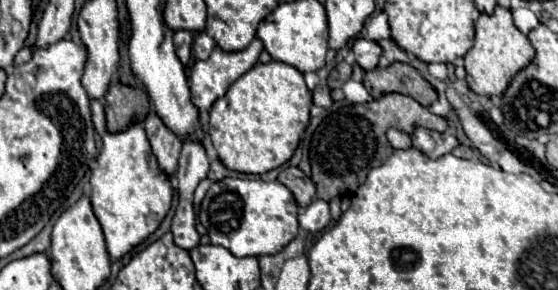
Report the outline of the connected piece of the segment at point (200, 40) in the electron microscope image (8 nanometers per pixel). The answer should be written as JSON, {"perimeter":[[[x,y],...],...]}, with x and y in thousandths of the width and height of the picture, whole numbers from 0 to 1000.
{"perimeter":[[[355,114],[348,128],[348,148],[344,148],[344,183],[351,203],[373,203],[373,190],[380,183],[380,169],[387,162],[384,134],[373,121],[373,114]]]}

